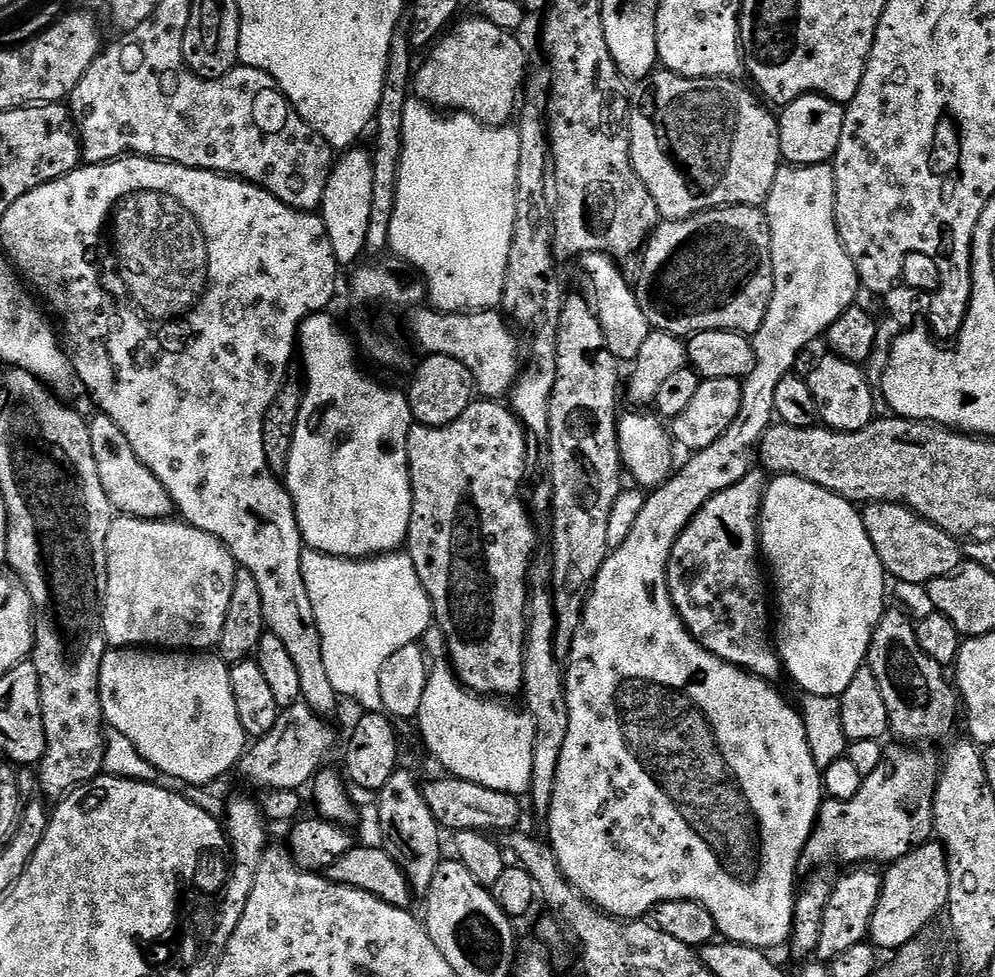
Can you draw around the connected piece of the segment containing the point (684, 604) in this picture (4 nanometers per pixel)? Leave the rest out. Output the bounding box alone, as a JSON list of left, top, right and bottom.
[668,470,782,682]

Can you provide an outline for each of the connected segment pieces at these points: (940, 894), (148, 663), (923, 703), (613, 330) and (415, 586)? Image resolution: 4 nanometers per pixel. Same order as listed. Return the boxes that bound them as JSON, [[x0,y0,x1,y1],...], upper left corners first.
[[868,842,948,950],[100,648,250,784],[866,611,958,741],[587,252,650,362],[302,547,434,710]]

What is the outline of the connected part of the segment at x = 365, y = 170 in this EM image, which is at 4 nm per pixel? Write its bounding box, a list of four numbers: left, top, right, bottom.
[318,146,374,266]

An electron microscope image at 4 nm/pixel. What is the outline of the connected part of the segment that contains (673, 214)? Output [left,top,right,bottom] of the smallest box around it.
[630,70,782,220]

